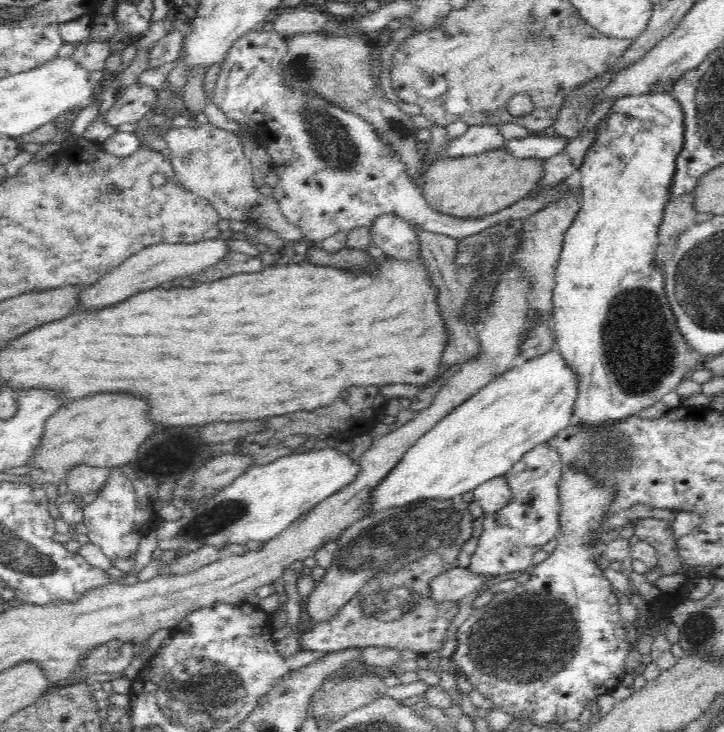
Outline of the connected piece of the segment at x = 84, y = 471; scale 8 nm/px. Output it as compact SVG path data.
M84 464L74 466L65 478L69 488L69 495L77 497L96 492L107 481L108 474L106 467L98 468Z

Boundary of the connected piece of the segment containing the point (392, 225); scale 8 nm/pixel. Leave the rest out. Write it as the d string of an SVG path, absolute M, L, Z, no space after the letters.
M395 214L376 218L371 227L372 244L381 248L385 256L398 260L421 258L420 241L414 227Z

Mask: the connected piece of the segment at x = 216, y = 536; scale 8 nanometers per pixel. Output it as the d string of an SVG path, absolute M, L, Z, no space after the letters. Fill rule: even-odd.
M325 448L324 450L307 450L304 453L284 452L282 458L262 464L252 465L246 472L238 475L238 478L222 487L209 501L201 505L190 507L186 504L183 515L174 521L163 521L156 528L157 547L160 550L173 550L174 552L194 552L202 546L209 544L214 548L225 548L228 544L245 545L250 540L256 542L268 542L284 532L302 514L312 510L321 503L349 485L357 477L359 461L352 461L348 454L341 453L338 449Z

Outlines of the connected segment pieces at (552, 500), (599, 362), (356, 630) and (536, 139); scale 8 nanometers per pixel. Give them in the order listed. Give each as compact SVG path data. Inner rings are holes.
M549 441L535 446L505 474L506 481L512 489L512 498L506 502L502 510L494 514L485 514L483 533L478 539L475 551L470 559L468 571L472 575L498 577L530 570L533 567L532 556L542 550L542 546L557 537L560 528L559 482L564 470L557 450L549 446Z
M642 94L642 96L626 96L619 98L612 106L606 120L602 121L597 128L597 136L594 144L580 166L581 172L581 207L575 216L574 223L566 232L563 249L559 254L558 266L555 270L555 286L553 290L553 318L551 325L554 326L557 348L564 361L568 363L571 370L575 371L578 378L578 396L574 402L573 421L580 423L582 427L594 427L615 423L620 419L632 416L660 401L667 392L676 390L682 379L689 378L692 368L698 364L701 354L692 350L686 343L685 338L678 330L677 322L668 302L664 285L665 274L660 266L653 268L655 250L659 243L658 232L662 226L663 212L668 204L669 192L672 186L673 176L676 172L676 158L683 148L686 129L684 129L684 110L682 105L674 97L664 94Z
M462 498L453 500L454 509L462 511L462 520L458 522L458 536L448 546L442 546L418 558L403 570L396 573L382 573L371 579L357 597L352 598L338 610L334 618L318 622L316 626L301 626L299 643L302 649L332 653L345 649L366 646L380 646L396 651L411 650L419 656L437 652L447 640L448 626L458 614L460 608L456 601L444 603L427 602L430 594L430 582L434 578L458 567L458 553L465 542L472 537L474 516L468 510L468 503Z
M543 133L538 136L528 136L521 139L508 140L503 144L502 149L514 155L516 158L548 159L558 156L564 152L568 138L551 136L550 133Z

